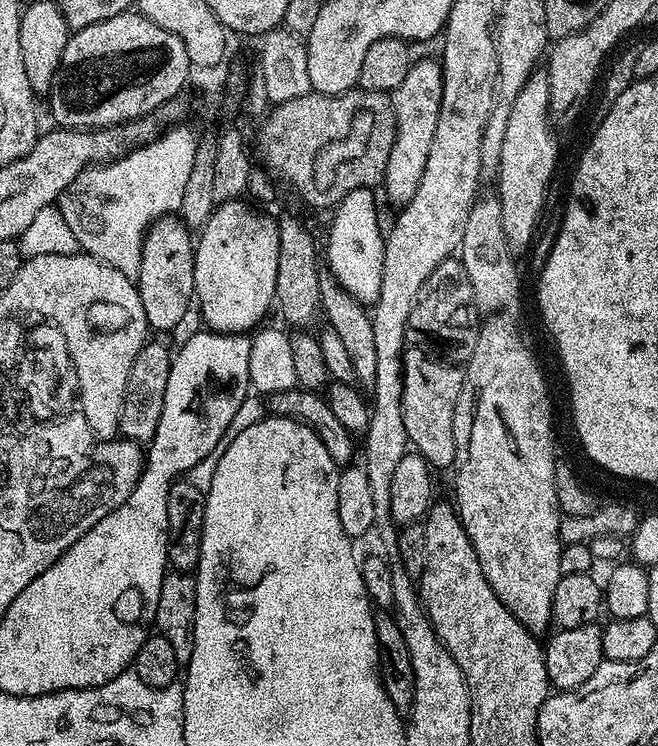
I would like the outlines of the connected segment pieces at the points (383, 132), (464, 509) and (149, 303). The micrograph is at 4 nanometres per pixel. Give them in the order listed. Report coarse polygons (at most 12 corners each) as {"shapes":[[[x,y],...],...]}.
{"shapes":[[[310,91],[271,110],[259,163],[310,207],[383,181],[385,93]],[[504,314],[466,360],[454,507],[494,594],[553,623],[548,380]],[[179,215],[144,233],[138,287],[149,329],[193,307],[194,236]]]}

